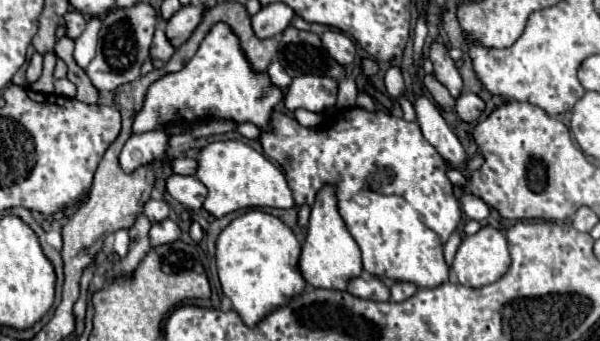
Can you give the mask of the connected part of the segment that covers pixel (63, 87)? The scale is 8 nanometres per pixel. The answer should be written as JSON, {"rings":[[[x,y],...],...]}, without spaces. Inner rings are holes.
{"rings":[[[62,78],[62,80],[56,80],[54,82],[54,92],[58,94],[58,96],[66,96],[66,98],[74,98],[76,96],[76,86],[68,80],[68,78]]]}

